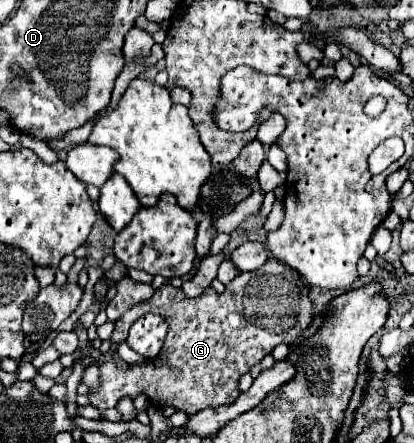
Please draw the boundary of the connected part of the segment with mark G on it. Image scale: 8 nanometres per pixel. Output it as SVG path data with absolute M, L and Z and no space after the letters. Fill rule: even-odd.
M273 256L259 270L241 272L225 286L223 294L217 294L209 286L201 296L189 298L181 288L165 284L147 302L133 306L115 322L111 350L97 360L101 384L95 392L89 392L89 404L97 410L107 410L115 408L125 396L135 400L143 394L153 406L173 406L187 416L195 416L205 408L231 404L239 396L237 382L241 374L271 354L277 344L285 342L293 346L311 326L313 316L315 310L307 284L297 270ZM149 312L163 316L169 324L169 334L159 352L161 364L157 366L155 360L147 360L145 364L129 364L127 370L121 370L113 360L113 352L125 342L133 320Z

